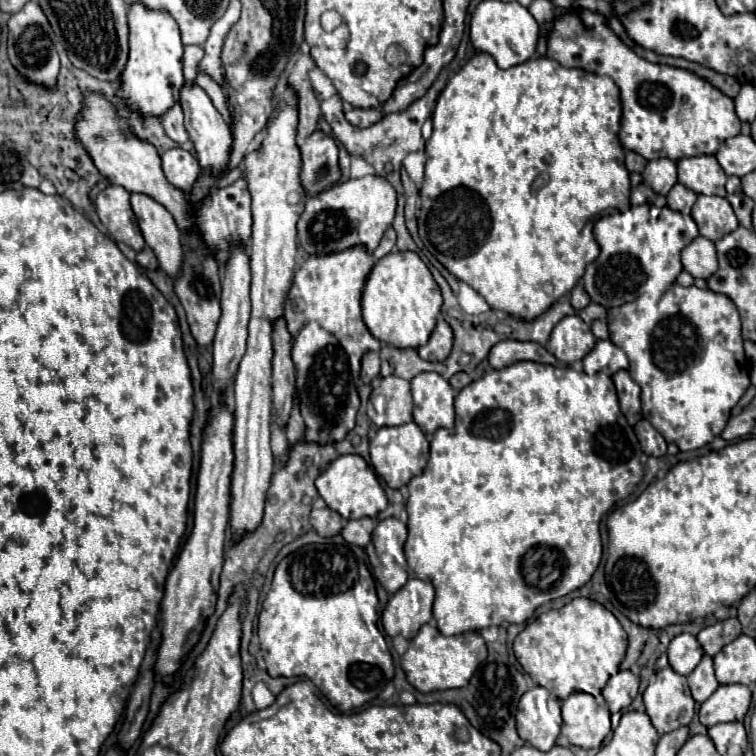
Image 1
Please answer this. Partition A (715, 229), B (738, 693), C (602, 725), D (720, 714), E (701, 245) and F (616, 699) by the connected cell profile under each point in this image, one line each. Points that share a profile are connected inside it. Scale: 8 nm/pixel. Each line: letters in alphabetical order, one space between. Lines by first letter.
A
B D
C
E
F

